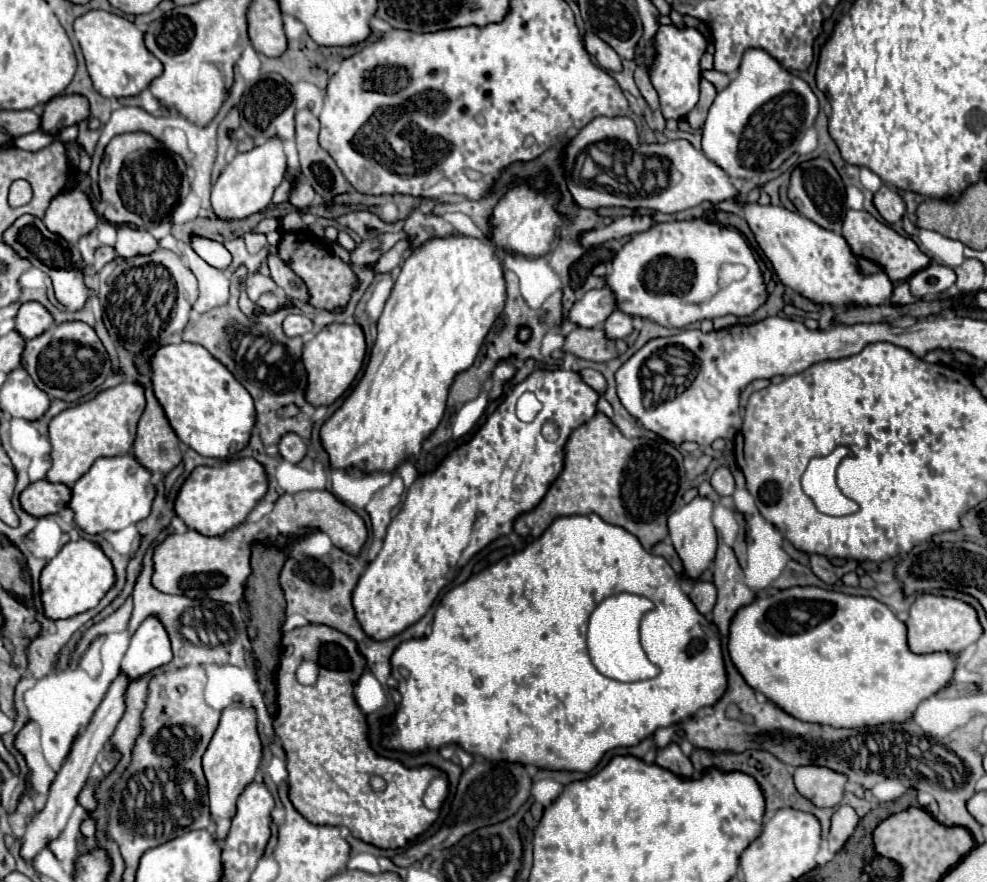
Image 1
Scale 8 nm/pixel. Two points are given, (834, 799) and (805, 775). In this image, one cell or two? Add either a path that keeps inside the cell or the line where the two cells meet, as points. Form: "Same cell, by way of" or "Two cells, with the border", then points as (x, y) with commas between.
Same cell, by way of (818, 787)

